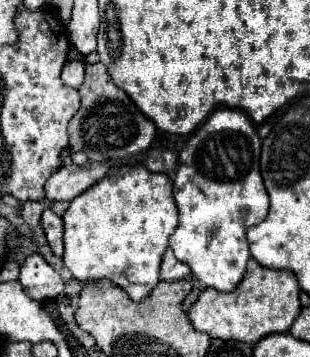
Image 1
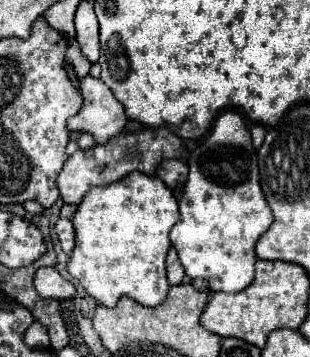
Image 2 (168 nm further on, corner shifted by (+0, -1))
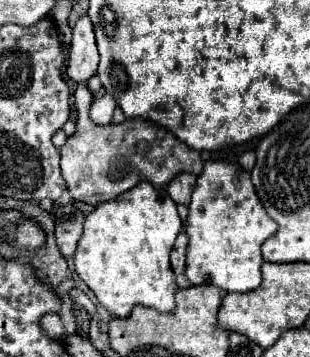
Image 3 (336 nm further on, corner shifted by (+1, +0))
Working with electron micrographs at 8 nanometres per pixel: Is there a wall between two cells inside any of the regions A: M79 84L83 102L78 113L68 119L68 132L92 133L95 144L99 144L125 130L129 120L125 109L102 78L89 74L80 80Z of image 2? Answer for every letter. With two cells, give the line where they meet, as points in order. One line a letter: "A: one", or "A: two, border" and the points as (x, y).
A: one

